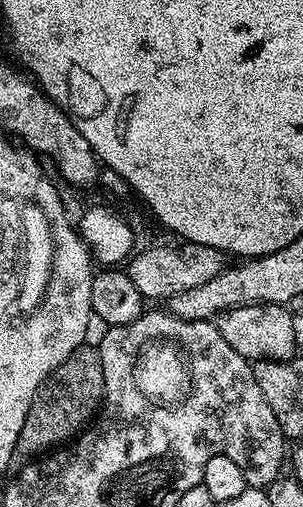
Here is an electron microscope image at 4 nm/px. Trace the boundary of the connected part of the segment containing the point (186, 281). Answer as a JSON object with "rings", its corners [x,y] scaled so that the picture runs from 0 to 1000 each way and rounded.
{"rings":[[[620,475],[587,481],[587,487],[492,487],[482,495],[455,493],[422,513],[419,533],[432,554],[446,554],[446,570],[459,570],[459,578],[485,594],[554,594],[568,582],[617,578],[617,570],[657,570],[657,562],[696,554],[696,546],[719,542],[746,525],[746,505],[703,487]]]}

